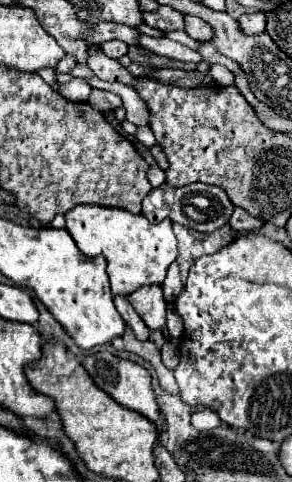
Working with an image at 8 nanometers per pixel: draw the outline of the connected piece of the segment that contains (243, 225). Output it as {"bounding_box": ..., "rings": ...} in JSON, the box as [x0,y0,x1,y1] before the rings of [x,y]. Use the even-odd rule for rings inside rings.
{"bounding_box":[230,208,262,234],"rings":[[[236,208],[232,218],[230,218],[230,226],[232,226],[232,230],[236,230],[240,234],[250,234],[250,232],[258,232],[260,230],[262,220],[256,220],[248,212],[244,212],[242,208]]]}

